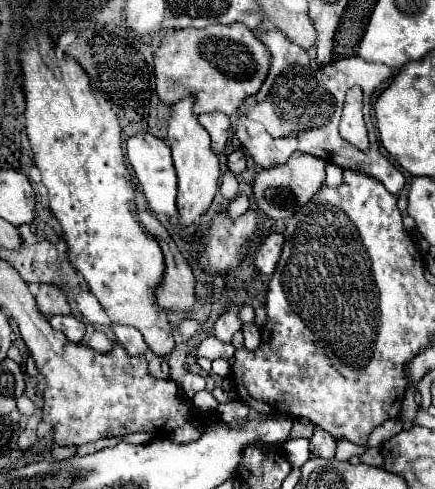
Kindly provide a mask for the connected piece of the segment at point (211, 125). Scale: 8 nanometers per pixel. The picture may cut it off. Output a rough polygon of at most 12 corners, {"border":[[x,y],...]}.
{"border":[[220,111],[198,115],[198,123],[212,137],[212,151],[226,147],[228,115]]}

